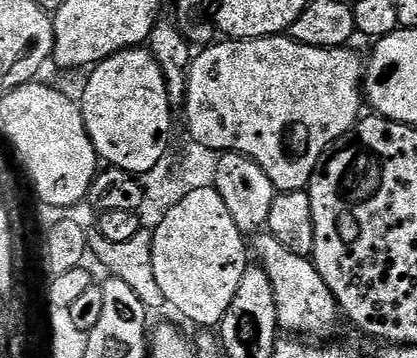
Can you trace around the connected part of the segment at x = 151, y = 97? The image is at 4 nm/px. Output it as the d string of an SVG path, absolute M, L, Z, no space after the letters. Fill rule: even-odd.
M130 47L127 51L118 51L105 61L90 68L87 84L83 87L81 110L85 129L95 146L95 154L104 164L120 167L130 175L144 176L162 159L168 158L167 146L171 143L171 118L173 112L169 105L169 93L165 89L165 77L151 56L150 50L143 47Z

